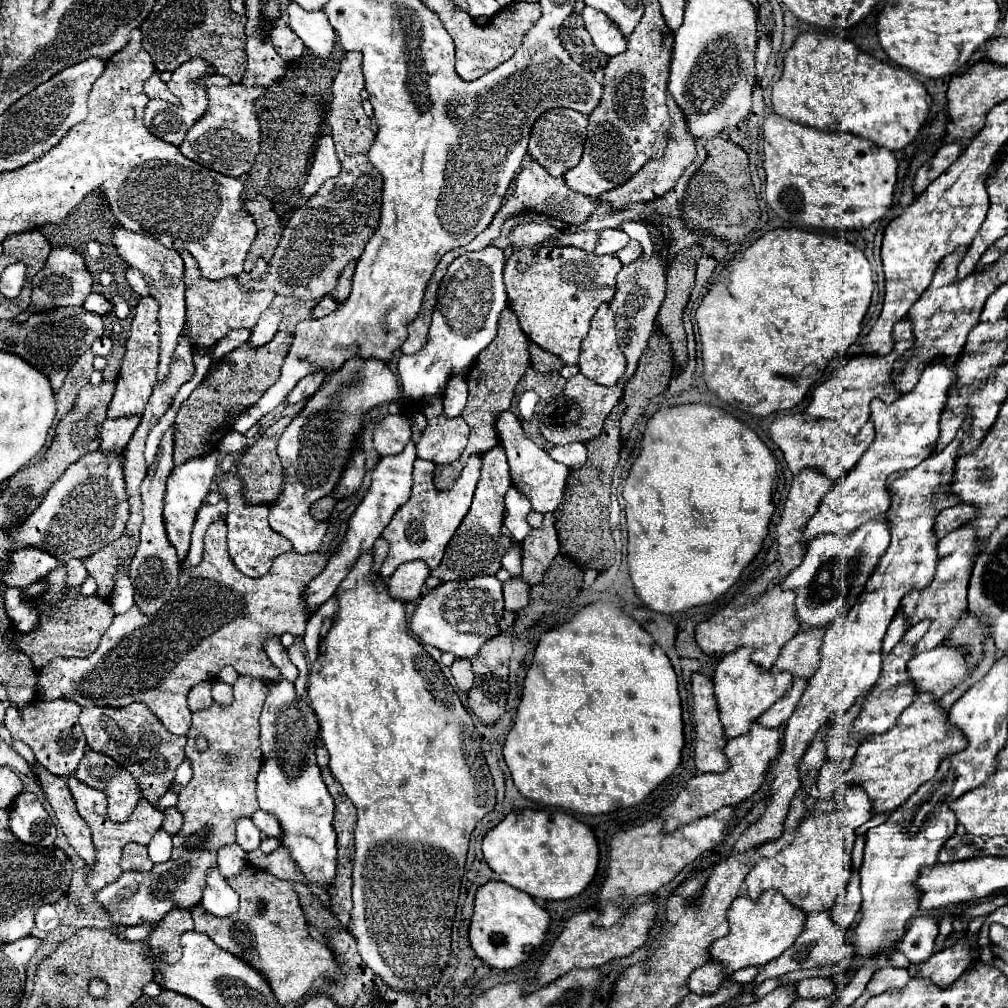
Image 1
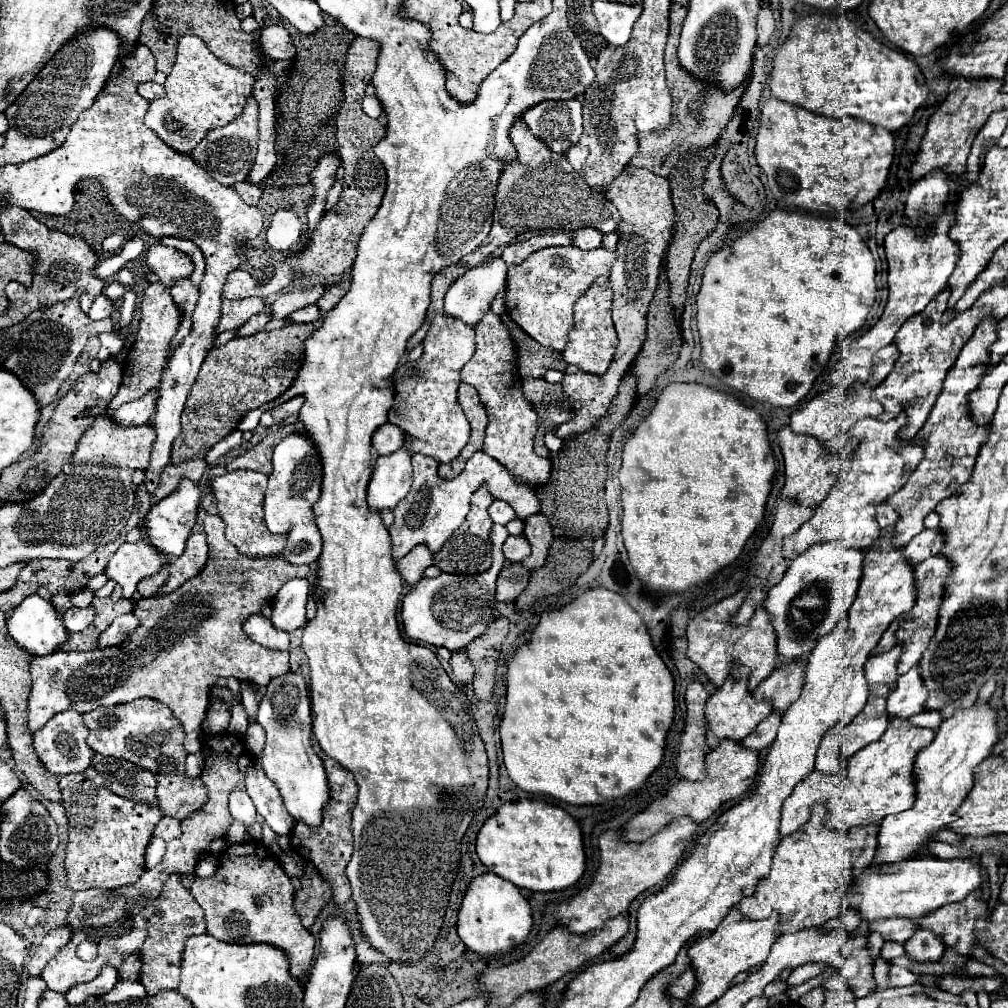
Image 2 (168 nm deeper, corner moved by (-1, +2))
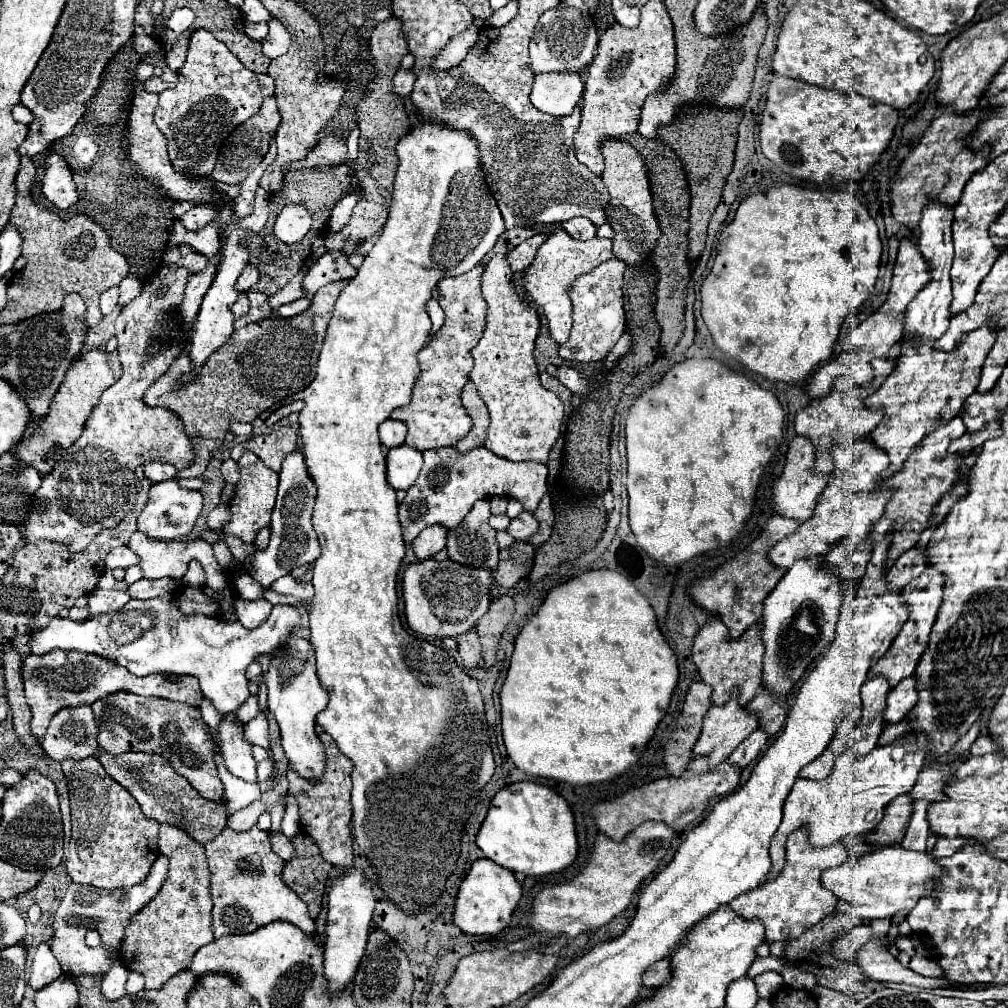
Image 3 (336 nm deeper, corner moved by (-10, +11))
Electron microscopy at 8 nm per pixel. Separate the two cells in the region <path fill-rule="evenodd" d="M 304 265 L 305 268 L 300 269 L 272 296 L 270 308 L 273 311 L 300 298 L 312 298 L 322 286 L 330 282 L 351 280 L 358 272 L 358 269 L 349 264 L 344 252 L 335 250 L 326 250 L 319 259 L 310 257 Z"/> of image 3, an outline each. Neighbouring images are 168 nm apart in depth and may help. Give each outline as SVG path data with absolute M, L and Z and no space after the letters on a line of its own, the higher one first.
M326 250L321 258L316 259L315 265L307 272L303 280L304 291L312 298L319 288L338 282L351 280L357 275L358 269L349 264L347 256L342 251Z
M315 257L308 258L308 261L304 264L305 268L300 269L300 272L296 273L287 284L282 286L281 289L272 296L270 308L272 308L273 311L284 304L289 304L295 300L300 300L300 298L308 297L307 291L304 291L303 288L303 280L307 272L315 265L315 261Z

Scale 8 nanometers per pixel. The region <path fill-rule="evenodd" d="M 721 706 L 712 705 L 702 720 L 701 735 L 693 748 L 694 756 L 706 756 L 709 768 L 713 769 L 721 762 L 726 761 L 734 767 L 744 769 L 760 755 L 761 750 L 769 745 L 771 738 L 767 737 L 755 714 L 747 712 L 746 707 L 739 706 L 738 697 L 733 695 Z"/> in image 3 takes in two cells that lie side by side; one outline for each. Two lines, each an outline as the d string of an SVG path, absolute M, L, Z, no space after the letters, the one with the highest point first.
M733 695L733 700L731 699L732 696L725 701L725 704L721 706L712 705L707 710L702 720L701 735L693 748L694 756L707 757L710 769L726 761L727 755L731 754L737 745L741 744L752 732L759 729L759 722L755 714L747 712L746 707L739 706L736 695Z
M759 728L737 745L731 754L727 755L726 762L739 769L744 769L760 755L761 750L768 746L771 740L763 728Z

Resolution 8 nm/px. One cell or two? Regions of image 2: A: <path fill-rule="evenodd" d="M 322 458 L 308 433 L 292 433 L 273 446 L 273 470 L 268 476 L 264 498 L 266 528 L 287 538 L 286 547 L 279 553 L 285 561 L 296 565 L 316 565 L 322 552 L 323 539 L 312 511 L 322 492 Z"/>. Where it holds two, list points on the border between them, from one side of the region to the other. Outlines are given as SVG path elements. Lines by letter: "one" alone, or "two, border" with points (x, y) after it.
A: one

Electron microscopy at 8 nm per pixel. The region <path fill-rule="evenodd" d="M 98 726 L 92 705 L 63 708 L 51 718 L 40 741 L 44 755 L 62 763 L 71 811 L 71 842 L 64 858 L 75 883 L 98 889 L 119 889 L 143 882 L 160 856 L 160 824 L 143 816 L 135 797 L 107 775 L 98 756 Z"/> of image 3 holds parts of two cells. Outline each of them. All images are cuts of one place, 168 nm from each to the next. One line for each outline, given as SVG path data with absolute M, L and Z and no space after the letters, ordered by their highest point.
M92 705L63 708L51 718L40 741L44 755L54 761L83 760L99 756L98 726Z
M98 756L83 760L65 760L62 771L67 780L71 811L71 842L64 858L67 874L75 883L94 886L98 889L119 889L136 886L143 882L151 867L160 856L158 850L158 832L160 824L143 816L135 797L107 775Z

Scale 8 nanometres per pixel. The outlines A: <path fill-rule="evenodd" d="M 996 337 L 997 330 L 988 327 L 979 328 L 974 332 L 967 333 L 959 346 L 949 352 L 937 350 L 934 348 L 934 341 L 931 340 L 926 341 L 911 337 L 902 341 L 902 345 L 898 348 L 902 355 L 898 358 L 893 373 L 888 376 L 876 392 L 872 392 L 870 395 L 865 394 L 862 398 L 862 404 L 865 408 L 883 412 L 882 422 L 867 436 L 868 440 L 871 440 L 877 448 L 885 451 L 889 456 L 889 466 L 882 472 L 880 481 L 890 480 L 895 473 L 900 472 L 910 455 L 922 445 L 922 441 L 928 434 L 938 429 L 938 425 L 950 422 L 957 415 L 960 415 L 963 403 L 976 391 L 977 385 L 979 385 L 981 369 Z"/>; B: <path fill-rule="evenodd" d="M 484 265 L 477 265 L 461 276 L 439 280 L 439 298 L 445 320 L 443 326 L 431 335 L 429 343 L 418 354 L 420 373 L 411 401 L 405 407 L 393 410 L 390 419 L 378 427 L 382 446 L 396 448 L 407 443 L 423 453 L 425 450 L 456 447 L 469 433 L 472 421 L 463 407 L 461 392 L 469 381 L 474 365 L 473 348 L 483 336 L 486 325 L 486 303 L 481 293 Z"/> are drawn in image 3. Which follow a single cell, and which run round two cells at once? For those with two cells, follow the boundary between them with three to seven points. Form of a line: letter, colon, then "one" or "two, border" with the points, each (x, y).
A: one
B: two, border (390, 419), (400, 421), (406, 427), (406, 442)

